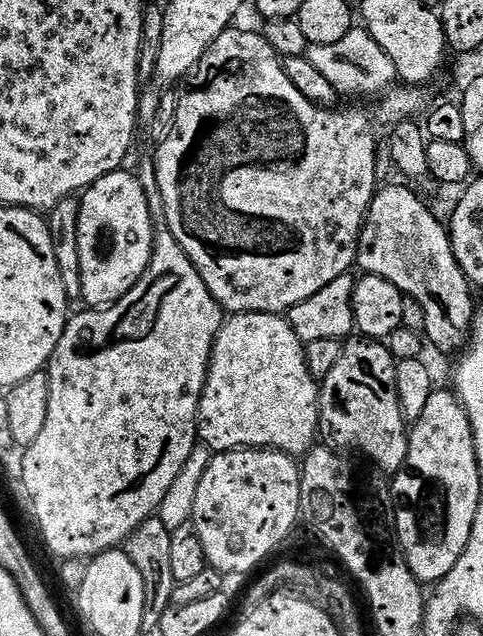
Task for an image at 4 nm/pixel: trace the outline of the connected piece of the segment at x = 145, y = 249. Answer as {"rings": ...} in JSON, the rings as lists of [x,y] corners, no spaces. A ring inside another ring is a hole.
{"rings":[[[118,169],[111,170],[107,173],[107,179],[105,181],[101,181],[97,187],[95,187],[95,191],[91,191],[89,197],[85,197],[87,201],[80,201],[84,203],[85,207],[79,207],[79,218],[81,218],[81,225],[78,227],[77,231],[77,249],[78,249],[78,270],[77,270],[77,278],[79,277],[79,285],[81,287],[81,295],[85,301],[85,305],[88,308],[104,308],[109,307],[116,302],[120,301],[125,295],[129,293],[136,286],[136,283],[142,279],[144,274],[147,273],[147,268],[151,264],[152,259],[152,249],[153,249],[153,241],[154,241],[154,222],[151,220],[151,215],[148,210],[143,210],[137,213],[129,212],[129,197],[147,197],[148,190],[146,186],[143,186],[142,183],[131,173],[125,171],[126,169]],[[101,229],[115,229],[117,231],[117,243],[113,248],[113,251],[109,253],[102,254],[96,250],[95,243],[97,243],[97,237],[99,237],[99,233],[101,233]]]}

